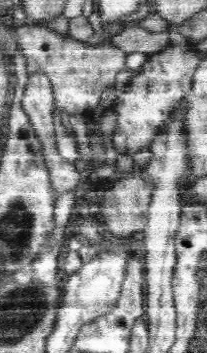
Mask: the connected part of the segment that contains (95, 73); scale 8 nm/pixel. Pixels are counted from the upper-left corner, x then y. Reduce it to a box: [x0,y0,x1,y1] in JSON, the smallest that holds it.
[17,21,127,119]

